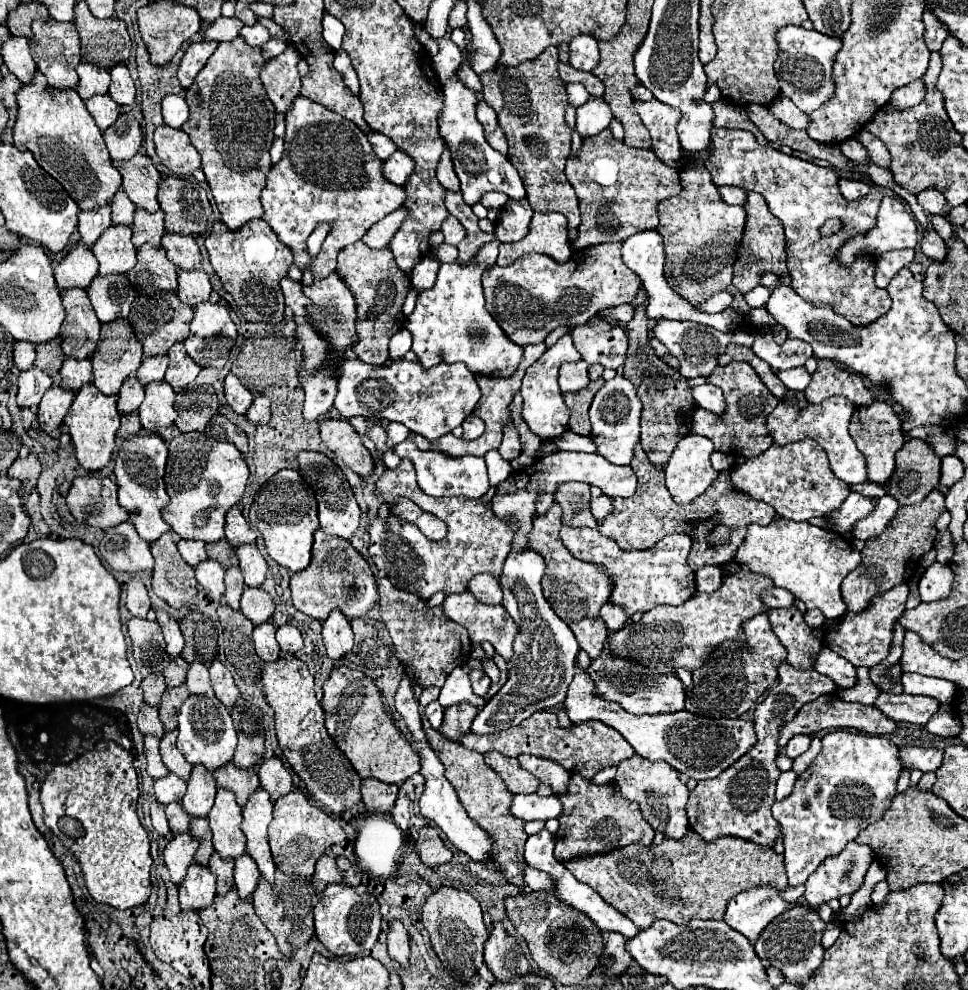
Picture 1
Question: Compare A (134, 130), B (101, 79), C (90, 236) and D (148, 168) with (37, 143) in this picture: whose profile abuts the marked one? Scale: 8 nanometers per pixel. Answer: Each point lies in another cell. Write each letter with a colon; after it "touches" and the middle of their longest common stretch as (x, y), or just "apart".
A: touches (106, 146)
B: touches (79, 95)
C: touches (93, 209)
D: touches (119, 173)

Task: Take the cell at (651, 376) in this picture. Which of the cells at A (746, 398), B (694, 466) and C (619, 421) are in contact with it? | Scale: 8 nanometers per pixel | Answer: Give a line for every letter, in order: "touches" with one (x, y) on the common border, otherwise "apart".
A: touches (691, 419)
B: touches (674, 449)
C: touches (639, 401)

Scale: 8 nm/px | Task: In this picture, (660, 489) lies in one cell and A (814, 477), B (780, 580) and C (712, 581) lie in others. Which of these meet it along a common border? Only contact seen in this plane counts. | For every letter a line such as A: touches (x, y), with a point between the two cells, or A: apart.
A: touches (750, 495)
B: touches (745, 530)
C: touches (707, 566)

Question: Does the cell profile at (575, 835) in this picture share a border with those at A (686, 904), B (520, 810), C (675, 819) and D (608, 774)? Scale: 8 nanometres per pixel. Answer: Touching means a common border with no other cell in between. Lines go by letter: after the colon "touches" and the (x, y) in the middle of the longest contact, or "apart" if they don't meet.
A: touches (610, 851)
B: touches (561, 805)
C: touches (636, 804)
D: touches (598, 784)

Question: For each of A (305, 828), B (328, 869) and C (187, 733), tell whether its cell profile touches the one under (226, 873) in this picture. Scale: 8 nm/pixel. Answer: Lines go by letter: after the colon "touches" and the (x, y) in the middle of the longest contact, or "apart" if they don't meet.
A: apart
B: apart
C: apart

